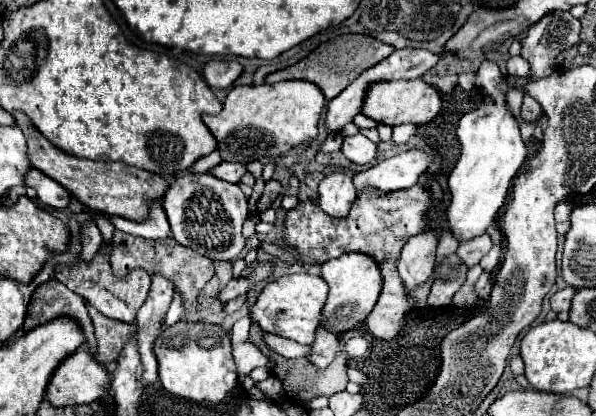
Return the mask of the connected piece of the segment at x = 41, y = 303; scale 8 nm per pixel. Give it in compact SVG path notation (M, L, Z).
M50 281L42 283L28 305L28 315L24 323L24 331L32 331L38 325L44 325L56 317L72 317L80 321L80 329L84 333L86 345L90 353L96 353L96 337L94 337L94 327L88 317L84 299L76 293L72 293L66 285L60 281Z

